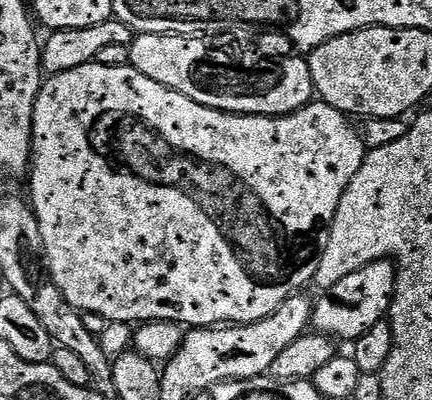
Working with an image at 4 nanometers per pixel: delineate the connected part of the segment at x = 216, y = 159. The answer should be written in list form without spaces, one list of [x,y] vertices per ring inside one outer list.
[[[99,63],[77,66],[77,70],[65,70],[65,74],[44,79],[43,89],[35,103],[33,114],[33,130],[31,131],[31,163],[29,165],[29,181],[31,180],[31,196],[29,203],[34,208],[37,222],[40,223],[41,236],[44,238],[43,258],[47,263],[47,270],[56,283],[57,289],[64,295],[72,307],[80,314],[91,316],[104,316],[104,321],[113,323],[127,323],[132,326],[142,325],[144,322],[168,320],[171,324],[193,328],[213,328],[216,326],[230,326],[232,324],[252,324],[261,322],[261,318],[269,318],[290,296],[300,295],[306,284],[310,285],[317,274],[317,266],[325,246],[329,246],[329,234],[333,226],[333,218],[337,214],[337,206],[341,206],[341,198],[349,186],[349,182],[361,170],[363,159],[369,151],[358,127],[354,128],[347,113],[338,112],[333,106],[322,102],[306,104],[301,110],[290,112],[288,116],[241,116],[233,112],[222,112],[204,104],[193,102],[185,94],[172,88],[161,86],[161,82],[153,82],[153,78],[145,78],[136,68],[121,65],[109,66]]]

